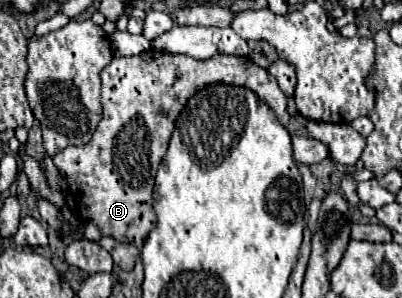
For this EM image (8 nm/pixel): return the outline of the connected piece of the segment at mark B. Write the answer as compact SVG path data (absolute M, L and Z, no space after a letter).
M156 49L136 57L114 57L102 71L104 115L90 145L66 147L52 157L66 181L66 193L84 207L82 211L76 209L74 215L98 225L102 235L134 243L140 249L148 231L156 227L156 213L152 209L154 177L166 155L176 117L200 87L212 83L248 87L262 103L272 107L284 127L288 125L286 95L280 91L276 79L248 57L214 55L208 61L196 61L186 55L168 55Z

